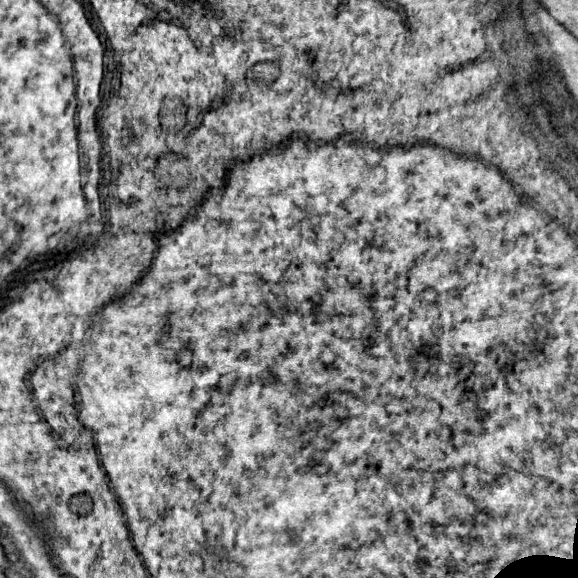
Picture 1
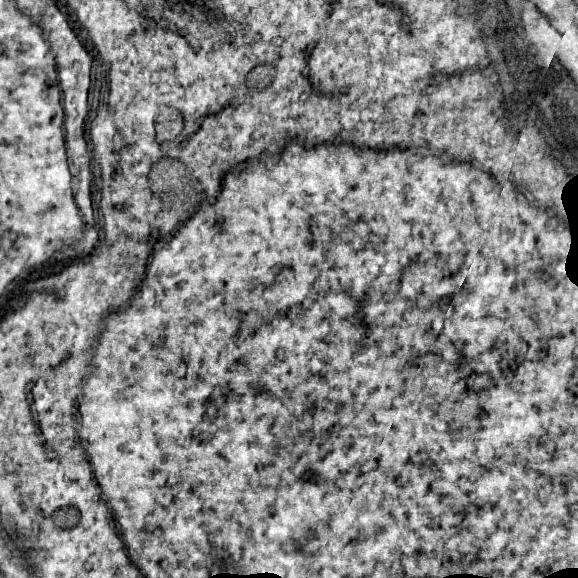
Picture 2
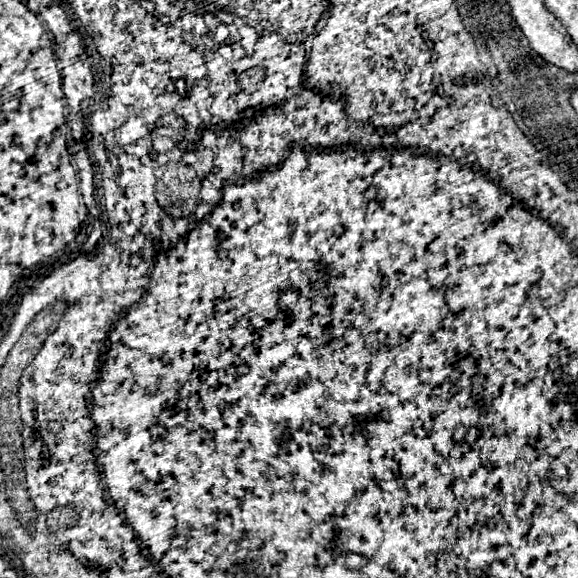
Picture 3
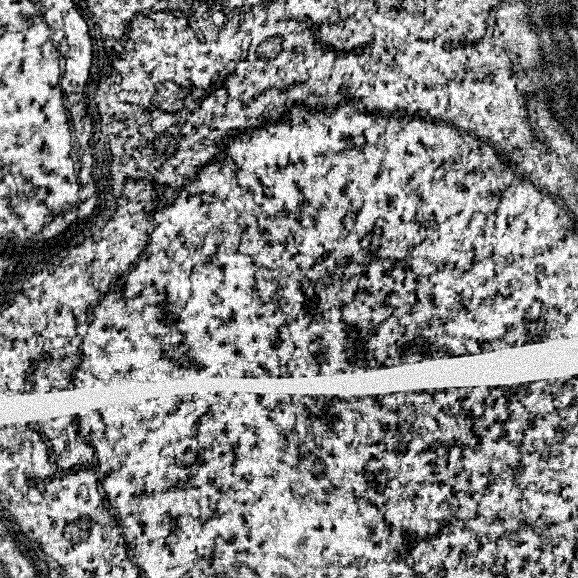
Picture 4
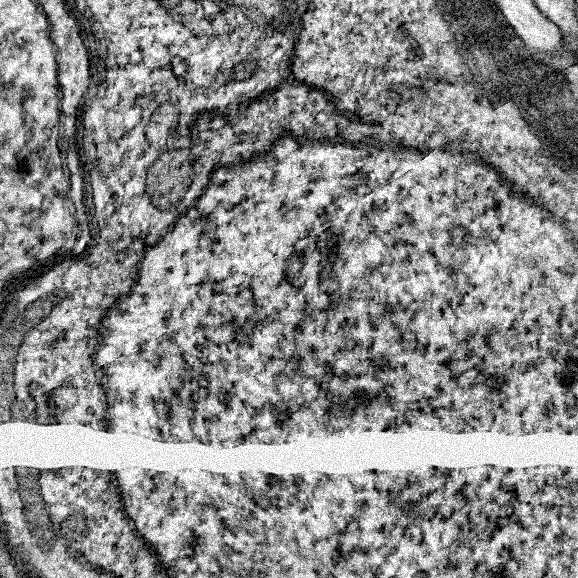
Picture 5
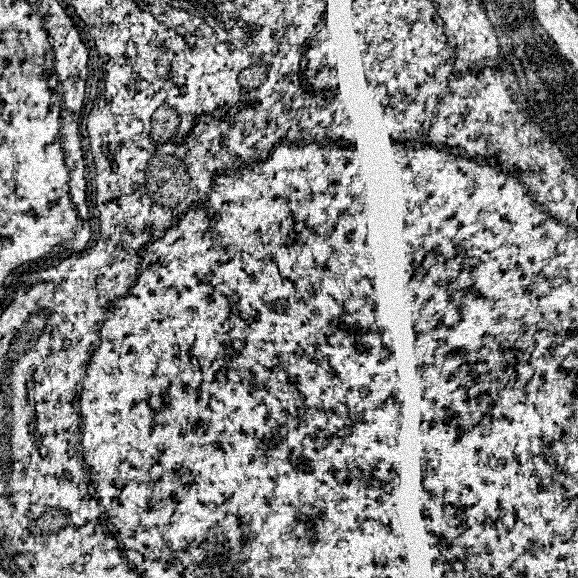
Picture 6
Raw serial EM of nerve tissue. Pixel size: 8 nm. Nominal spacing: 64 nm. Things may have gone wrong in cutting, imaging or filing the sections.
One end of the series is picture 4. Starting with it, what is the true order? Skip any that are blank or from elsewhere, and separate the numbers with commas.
4, 1, 2, 6, 3, 5

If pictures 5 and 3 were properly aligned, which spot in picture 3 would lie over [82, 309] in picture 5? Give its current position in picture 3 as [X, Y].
[91, 320]

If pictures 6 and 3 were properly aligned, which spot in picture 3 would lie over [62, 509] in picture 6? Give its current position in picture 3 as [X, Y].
[73, 505]

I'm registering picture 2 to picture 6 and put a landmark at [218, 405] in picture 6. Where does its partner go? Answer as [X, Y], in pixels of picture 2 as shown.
[224, 419]

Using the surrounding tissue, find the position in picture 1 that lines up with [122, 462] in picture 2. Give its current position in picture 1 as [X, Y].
[127, 450]

